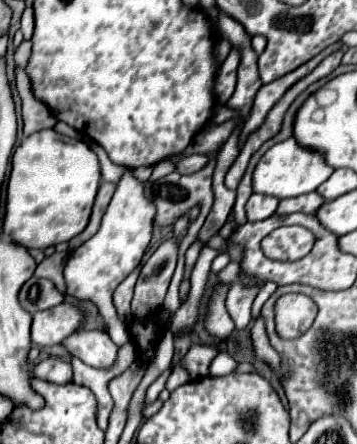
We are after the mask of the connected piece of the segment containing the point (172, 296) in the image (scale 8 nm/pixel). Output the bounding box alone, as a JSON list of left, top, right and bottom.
[163,248,188,313]

